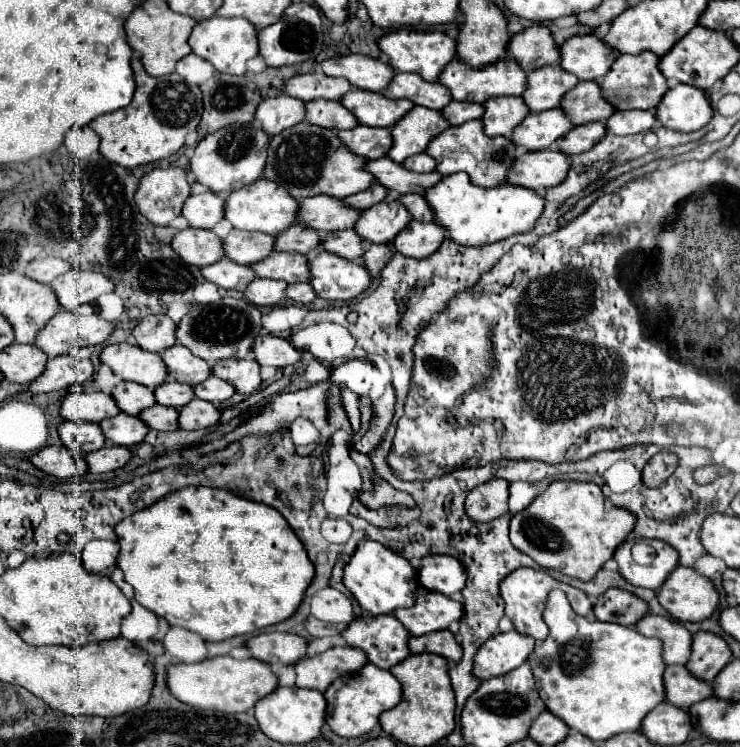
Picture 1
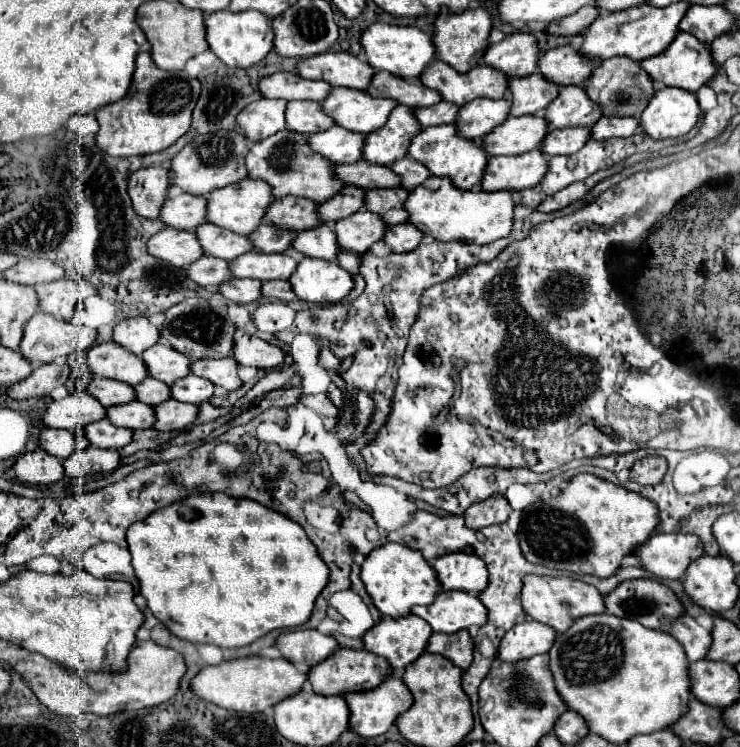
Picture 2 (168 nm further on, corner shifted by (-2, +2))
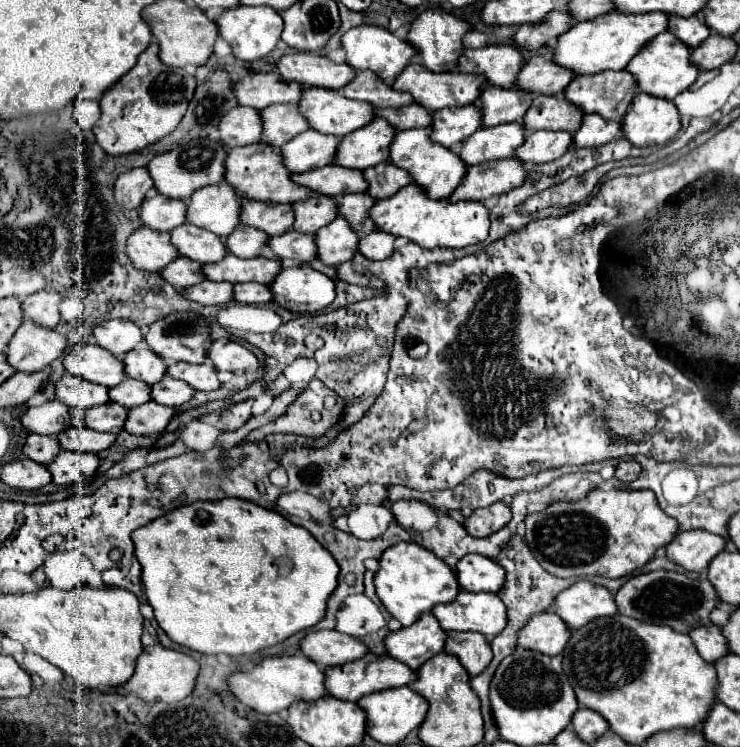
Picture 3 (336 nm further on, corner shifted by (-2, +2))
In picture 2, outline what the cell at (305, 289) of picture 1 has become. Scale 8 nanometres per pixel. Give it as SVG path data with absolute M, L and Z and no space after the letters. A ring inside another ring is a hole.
M284 280L262 282L262 294L266 298L276 298L276 300L282 300L282 302L296 300L296 296L292 294L292 286L288 282L284 282Z

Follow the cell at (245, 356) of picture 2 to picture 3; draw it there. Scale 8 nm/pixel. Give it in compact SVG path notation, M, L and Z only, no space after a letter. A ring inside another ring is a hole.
M220 338L216 342L212 342L210 350L208 350L210 360L214 362L216 370L258 370L260 362L256 358L256 354L252 350L248 350L246 346L242 346L236 340L230 338Z

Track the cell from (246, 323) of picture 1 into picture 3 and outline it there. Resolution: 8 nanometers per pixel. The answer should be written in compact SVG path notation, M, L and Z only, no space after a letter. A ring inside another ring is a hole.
M172 312L166 318L154 322L144 336L146 344L160 354L166 362L192 362L192 364L204 364L208 360L208 348L212 344L210 338L210 326L206 318L198 312Z

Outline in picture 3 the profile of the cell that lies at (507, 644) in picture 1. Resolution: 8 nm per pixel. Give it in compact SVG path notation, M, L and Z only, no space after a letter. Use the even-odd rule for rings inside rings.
M540 612L534 614L518 632L518 646L556 656L566 646L566 638L570 638L570 630L558 616L554 612Z

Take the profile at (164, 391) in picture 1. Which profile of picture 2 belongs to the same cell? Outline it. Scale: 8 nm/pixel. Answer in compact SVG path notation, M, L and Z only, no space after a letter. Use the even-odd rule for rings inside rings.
M146 378L138 386L134 386L134 396L138 402L156 406L170 398L170 386L166 386L164 382L158 382L156 378Z

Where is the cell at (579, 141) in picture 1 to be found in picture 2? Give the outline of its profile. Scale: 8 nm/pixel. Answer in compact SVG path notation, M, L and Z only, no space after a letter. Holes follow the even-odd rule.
M548 128L540 150L546 156L558 156L558 154L574 154L580 150L586 142L590 140L590 130L588 128Z

